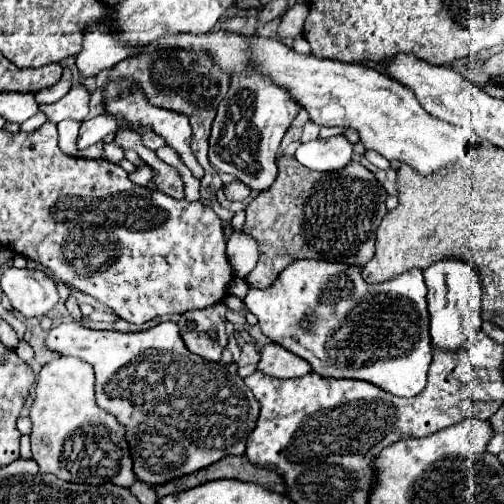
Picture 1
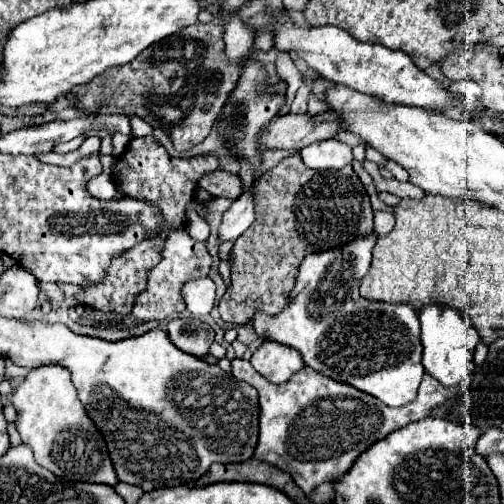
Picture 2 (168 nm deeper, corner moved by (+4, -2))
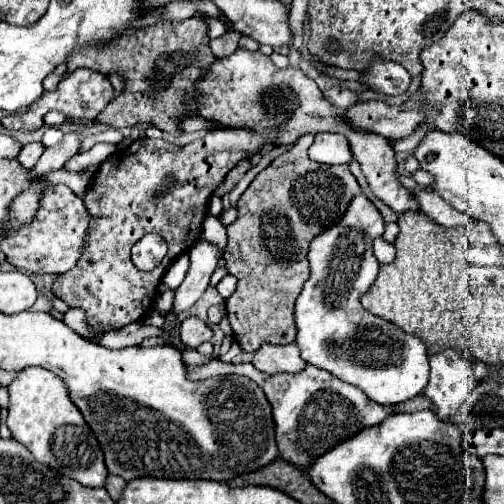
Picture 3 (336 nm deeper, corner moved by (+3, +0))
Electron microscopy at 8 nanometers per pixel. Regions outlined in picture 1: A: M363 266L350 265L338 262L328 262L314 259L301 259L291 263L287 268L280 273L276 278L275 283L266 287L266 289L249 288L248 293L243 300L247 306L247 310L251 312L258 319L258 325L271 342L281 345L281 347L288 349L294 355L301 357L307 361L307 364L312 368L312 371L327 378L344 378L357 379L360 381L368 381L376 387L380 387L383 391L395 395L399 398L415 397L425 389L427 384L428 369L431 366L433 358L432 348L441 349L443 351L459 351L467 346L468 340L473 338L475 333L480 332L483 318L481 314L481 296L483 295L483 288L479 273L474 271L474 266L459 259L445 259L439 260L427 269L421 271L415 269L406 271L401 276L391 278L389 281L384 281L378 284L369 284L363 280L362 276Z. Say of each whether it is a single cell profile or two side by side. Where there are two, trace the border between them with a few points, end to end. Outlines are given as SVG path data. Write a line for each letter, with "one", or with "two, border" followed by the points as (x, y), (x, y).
A: two, border (422, 271), (424, 285), (427, 290), (425, 298), (429, 315), (428, 331), (432, 347)

